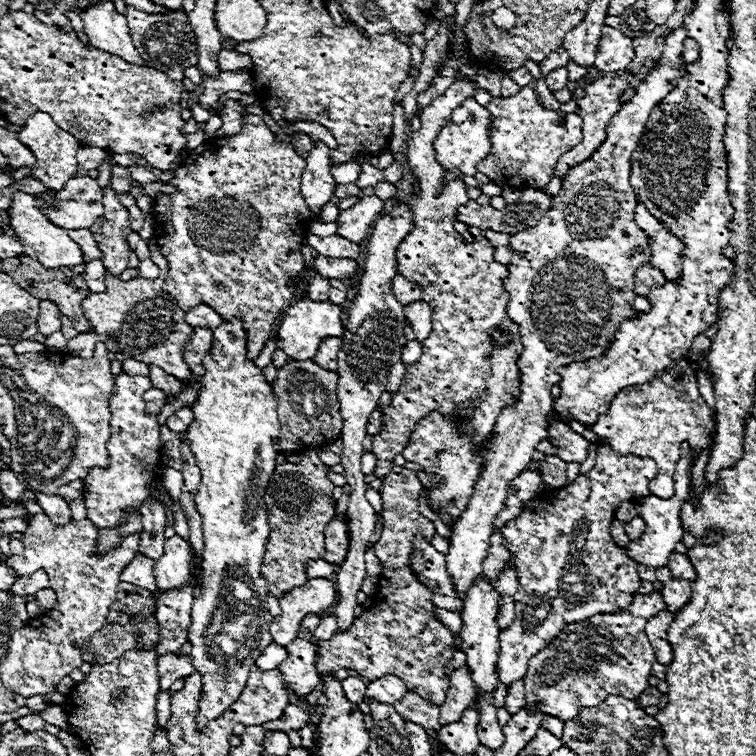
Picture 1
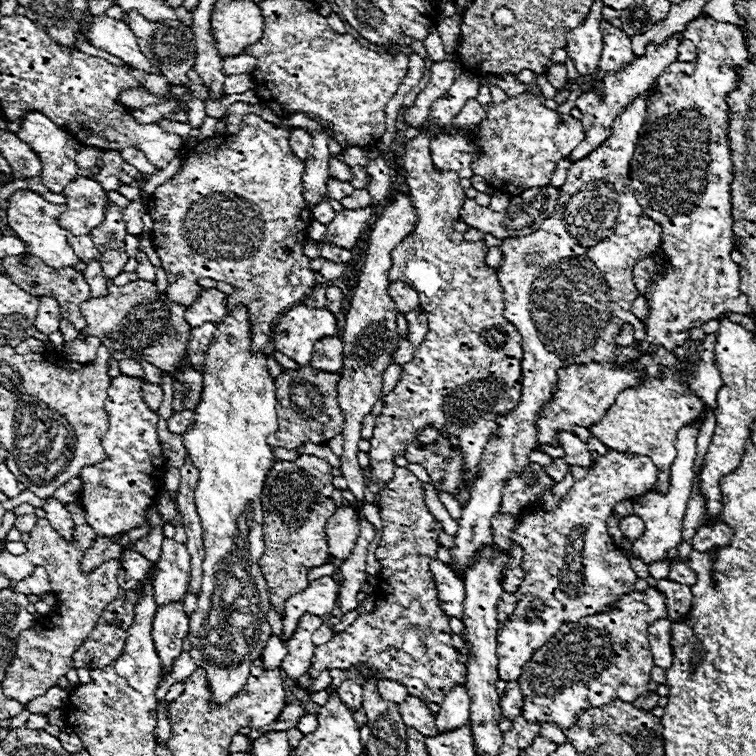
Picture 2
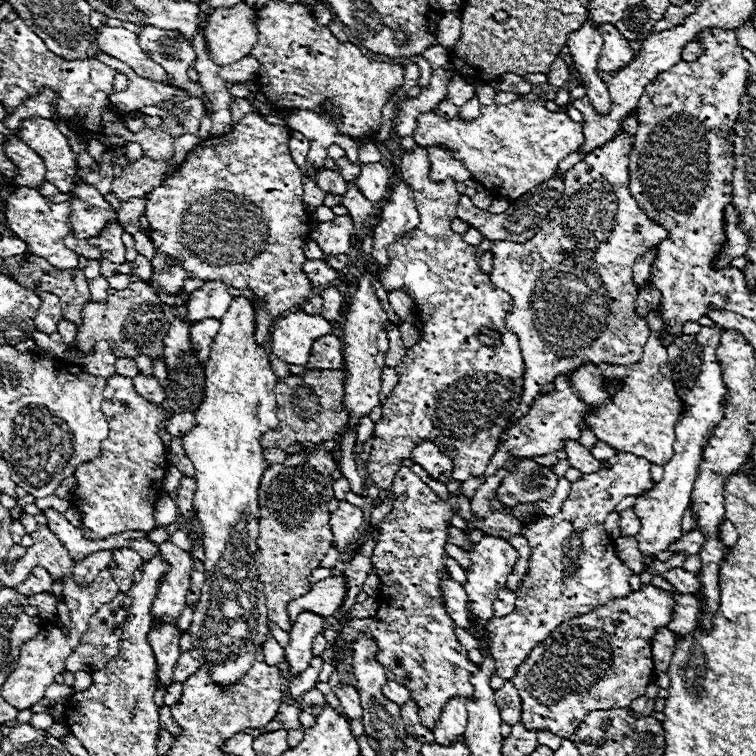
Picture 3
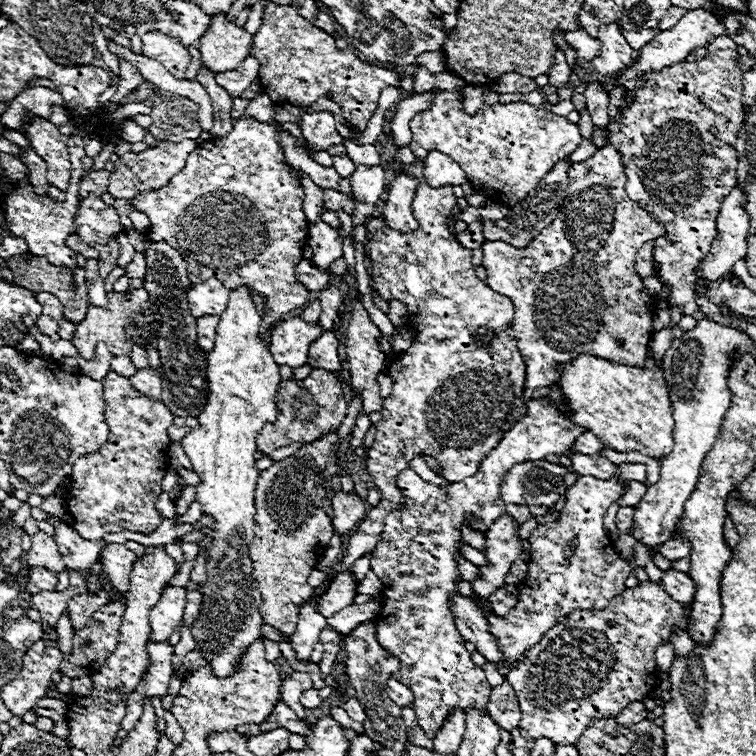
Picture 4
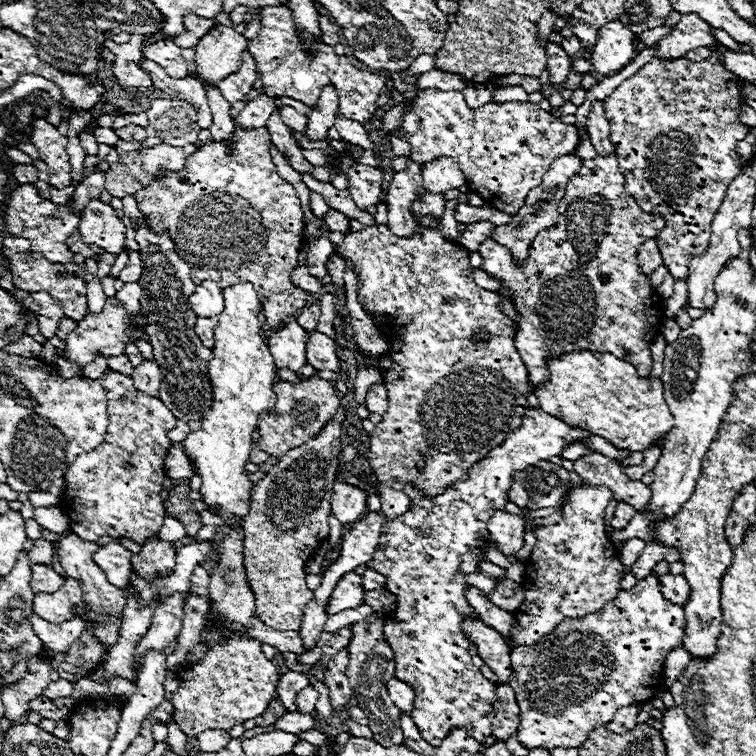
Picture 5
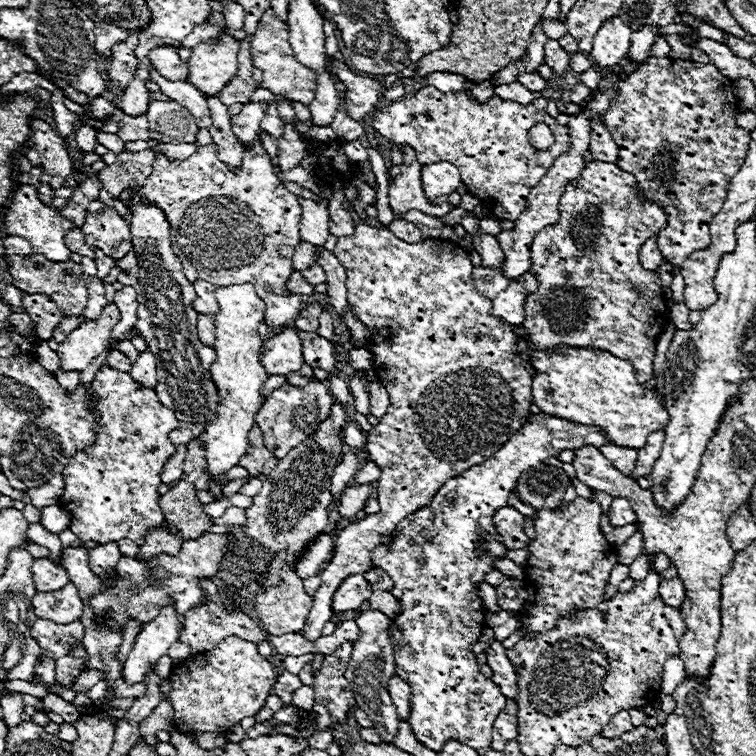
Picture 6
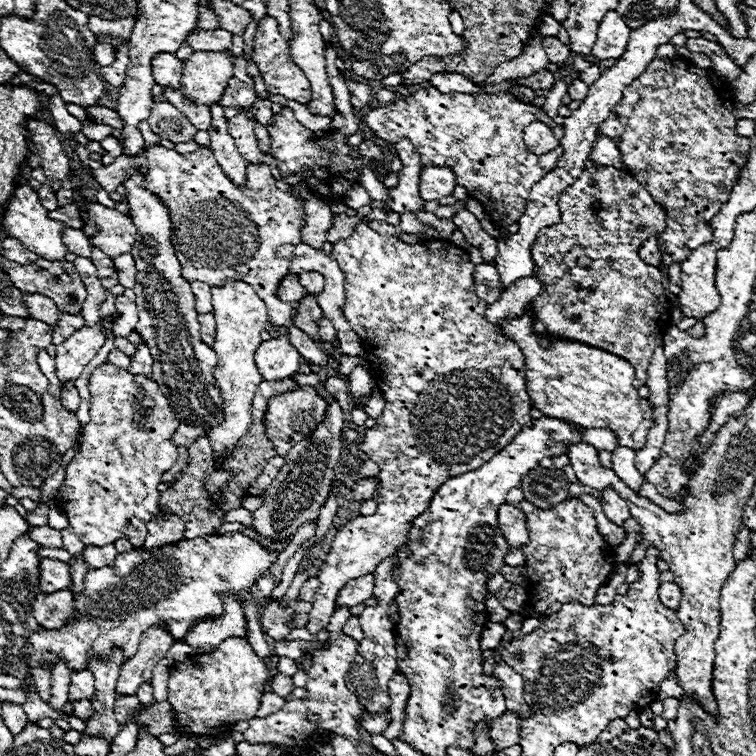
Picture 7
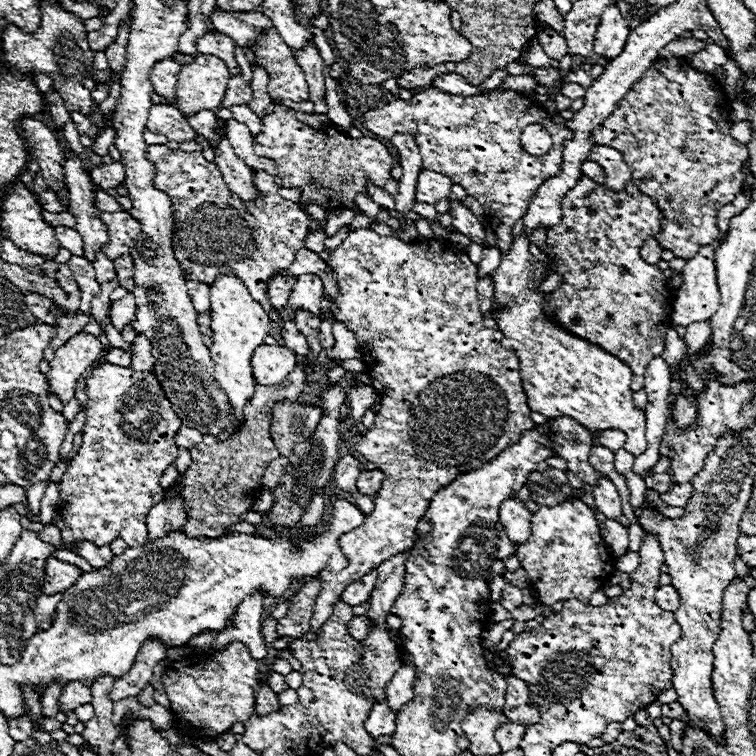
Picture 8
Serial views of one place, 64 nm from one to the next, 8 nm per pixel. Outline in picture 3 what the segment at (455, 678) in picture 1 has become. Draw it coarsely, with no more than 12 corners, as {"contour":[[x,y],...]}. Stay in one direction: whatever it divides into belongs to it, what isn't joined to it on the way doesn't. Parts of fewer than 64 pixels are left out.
{"contour":[[456,698],[444,706],[434,728],[442,746],[464,734],[466,704]]}

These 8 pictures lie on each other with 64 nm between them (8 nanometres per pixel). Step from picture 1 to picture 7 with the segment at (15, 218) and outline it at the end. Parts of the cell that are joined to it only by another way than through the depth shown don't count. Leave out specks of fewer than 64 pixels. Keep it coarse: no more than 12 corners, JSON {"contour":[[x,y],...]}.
{"contour":[[16,186],[2,226],[40,258],[62,260],[64,224]]}

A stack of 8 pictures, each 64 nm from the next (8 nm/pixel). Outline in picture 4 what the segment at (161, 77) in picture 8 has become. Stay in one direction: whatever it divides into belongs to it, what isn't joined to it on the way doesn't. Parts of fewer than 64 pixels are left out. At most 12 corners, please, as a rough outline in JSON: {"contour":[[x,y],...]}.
{"contour":[[162,32],[142,36],[142,54],[184,80],[190,56]]}

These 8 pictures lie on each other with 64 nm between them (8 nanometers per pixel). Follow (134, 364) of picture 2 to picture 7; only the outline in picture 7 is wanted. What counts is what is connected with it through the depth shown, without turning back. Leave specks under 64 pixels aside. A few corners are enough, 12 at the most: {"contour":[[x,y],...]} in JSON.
{"contour":[[116,350],[108,354],[108,362],[118,368],[130,368],[130,358]]}

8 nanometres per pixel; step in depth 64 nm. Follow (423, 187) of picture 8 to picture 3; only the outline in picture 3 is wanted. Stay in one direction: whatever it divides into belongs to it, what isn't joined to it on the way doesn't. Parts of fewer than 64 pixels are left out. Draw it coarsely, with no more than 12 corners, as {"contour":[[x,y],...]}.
{"contour":[[428,148],[430,178],[470,180],[470,172],[442,148]]}

